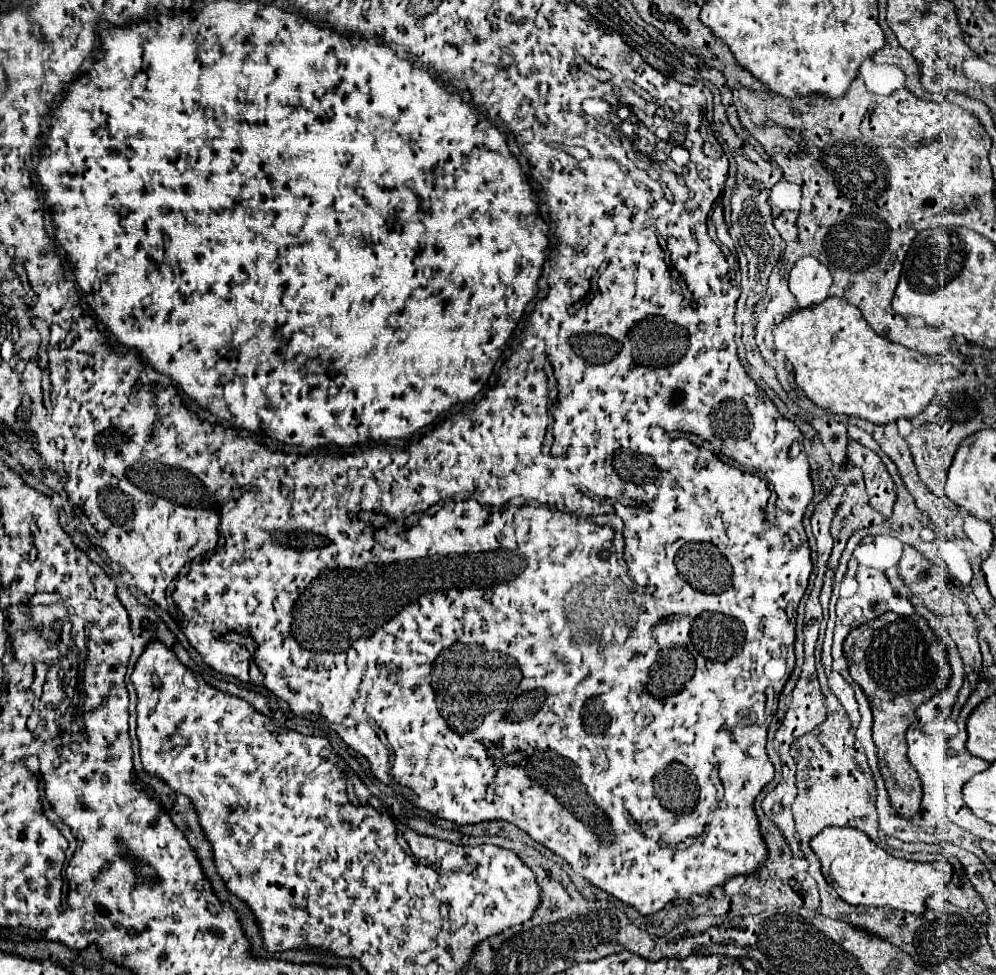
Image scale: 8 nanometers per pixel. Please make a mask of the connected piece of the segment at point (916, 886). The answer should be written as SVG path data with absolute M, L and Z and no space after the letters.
M825 827L811 839L811 849L821 861L823 875L833 881L837 895L851 905L881 905L921 915L927 909L925 899L953 877L953 865L947 859L933 863L897 859L853 827Z

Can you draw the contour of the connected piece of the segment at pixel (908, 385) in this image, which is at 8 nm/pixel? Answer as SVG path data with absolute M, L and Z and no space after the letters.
M827 297L815 307L797 309L773 327L773 337L775 349L793 365L797 385L815 405L877 425L921 413L941 381L957 375L945 359L923 355L875 333L861 311L843 297Z

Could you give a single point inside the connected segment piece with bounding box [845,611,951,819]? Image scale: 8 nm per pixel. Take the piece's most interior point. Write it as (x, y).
(896, 660)

